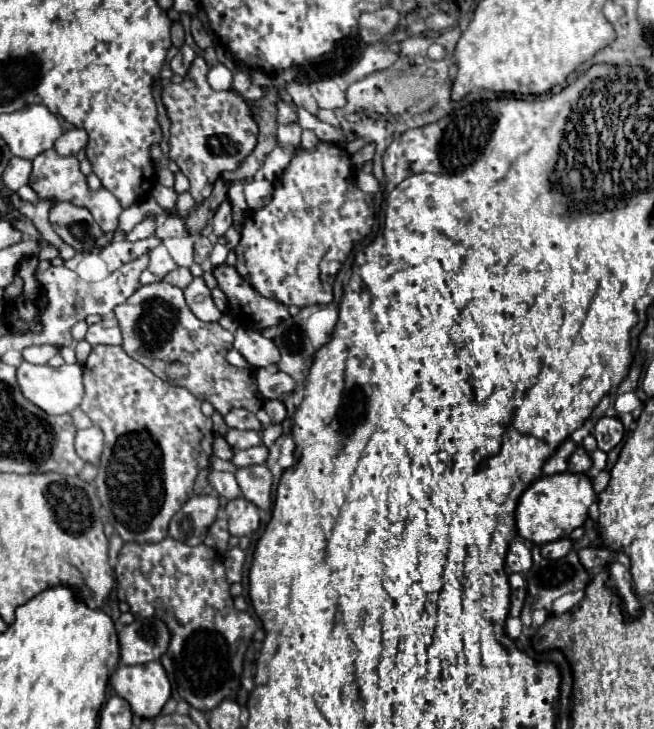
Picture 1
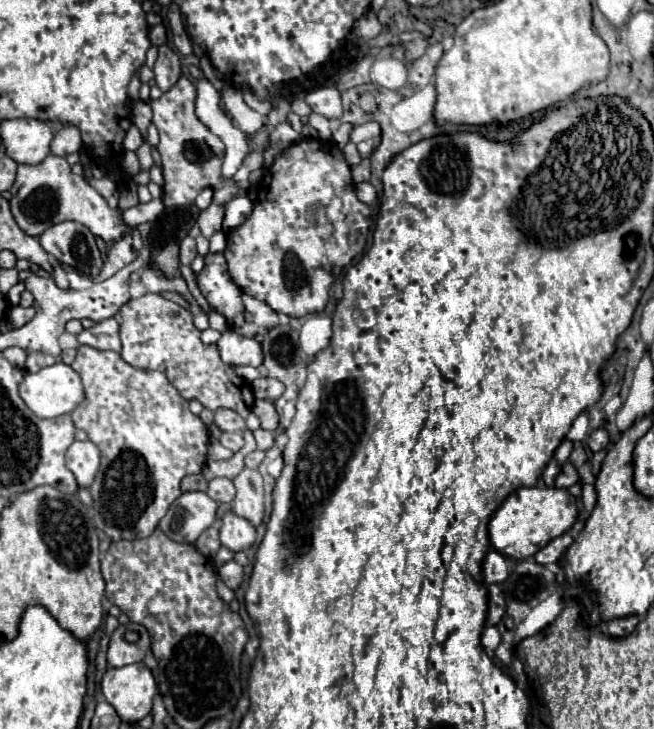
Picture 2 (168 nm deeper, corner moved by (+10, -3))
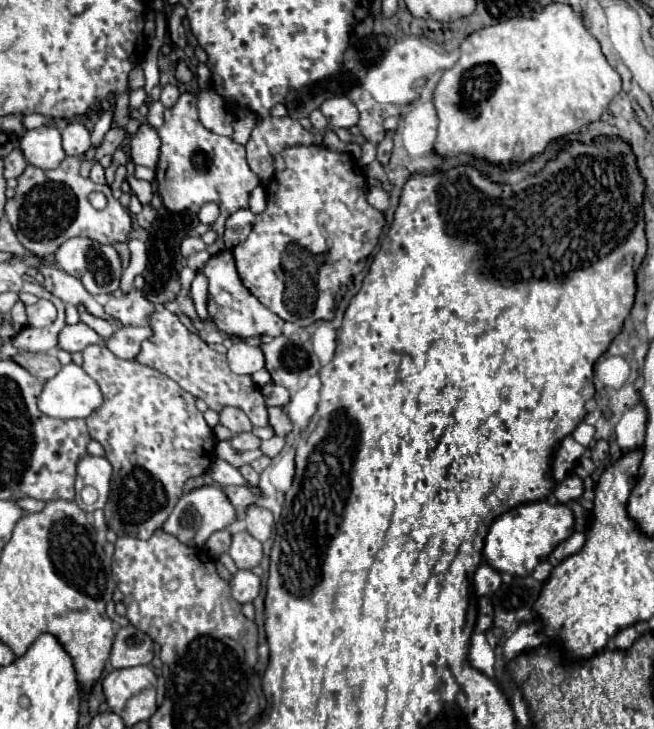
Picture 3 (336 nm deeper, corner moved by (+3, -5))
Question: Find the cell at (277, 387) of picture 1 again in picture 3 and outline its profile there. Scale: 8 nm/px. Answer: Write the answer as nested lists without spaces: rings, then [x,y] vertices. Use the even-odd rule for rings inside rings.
[[[270,381],[260,391],[264,393],[264,399],[266,399],[266,405],[268,407],[272,407],[272,405],[284,407],[288,403],[288,389],[284,389],[282,385],[276,385],[276,383]]]

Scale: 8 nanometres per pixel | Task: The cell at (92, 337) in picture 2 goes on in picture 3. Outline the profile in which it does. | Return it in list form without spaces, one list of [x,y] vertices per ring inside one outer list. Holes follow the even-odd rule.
[[[118,327],[110,339],[106,339],[106,347],[120,359],[134,359],[140,351],[140,343],[152,335],[150,327]]]

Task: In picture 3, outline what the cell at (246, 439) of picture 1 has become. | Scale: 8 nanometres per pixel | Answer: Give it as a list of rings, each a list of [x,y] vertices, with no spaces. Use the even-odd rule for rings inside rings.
[[[240,433],[238,437],[230,439],[232,447],[238,451],[246,451],[246,449],[258,449],[260,447],[260,439],[254,437],[252,433]]]

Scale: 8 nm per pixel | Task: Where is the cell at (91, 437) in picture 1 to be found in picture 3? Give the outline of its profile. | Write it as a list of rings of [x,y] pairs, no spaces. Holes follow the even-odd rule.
[[[86,453],[80,461],[78,461],[78,469],[76,469],[76,503],[84,509],[84,511],[94,511],[94,509],[102,509],[106,499],[108,499],[108,491],[110,491],[110,473],[112,467],[108,463],[106,457],[96,457]],[[90,485],[98,491],[98,499],[92,505],[86,505],[80,497],[80,491]]]

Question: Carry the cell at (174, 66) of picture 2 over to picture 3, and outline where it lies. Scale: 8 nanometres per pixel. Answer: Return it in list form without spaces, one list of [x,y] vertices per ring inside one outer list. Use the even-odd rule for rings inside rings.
[[[172,83],[164,85],[162,95],[160,95],[160,101],[162,101],[164,107],[172,107],[172,105],[178,101],[178,97],[180,97],[180,91],[178,91],[176,85],[172,85]]]

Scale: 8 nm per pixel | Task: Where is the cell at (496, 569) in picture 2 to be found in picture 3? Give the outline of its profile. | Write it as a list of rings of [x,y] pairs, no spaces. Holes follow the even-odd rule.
[[[482,563],[478,567],[472,581],[476,595],[490,595],[500,587],[500,583],[502,583],[502,575],[496,569],[492,569],[488,563]]]

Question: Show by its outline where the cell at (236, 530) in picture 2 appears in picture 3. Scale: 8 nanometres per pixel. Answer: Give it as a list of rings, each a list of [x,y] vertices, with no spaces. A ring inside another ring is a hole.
[[[240,531],[232,535],[232,545],[228,553],[238,569],[252,569],[262,559],[262,543],[256,541],[248,531]]]

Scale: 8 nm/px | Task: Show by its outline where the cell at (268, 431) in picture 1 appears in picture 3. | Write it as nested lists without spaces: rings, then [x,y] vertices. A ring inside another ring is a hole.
[[[274,435],[274,437],[268,439],[268,441],[262,441],[262,445],[260,445],[260,451],[262,451],[264,455],[268,455],[268,457],[276,457],[282,449],[284,449],[284,439],[278,437],[278,435]]]

